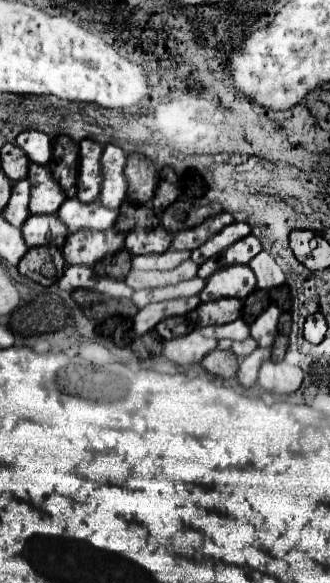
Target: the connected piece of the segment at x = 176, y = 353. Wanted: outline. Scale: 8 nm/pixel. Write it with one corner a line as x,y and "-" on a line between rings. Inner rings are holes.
193,331
189,335
165,341
163,357
173,361
175,365
191,365
191,363
199,363
215,347
217,347
217,339
207,339
199,331

